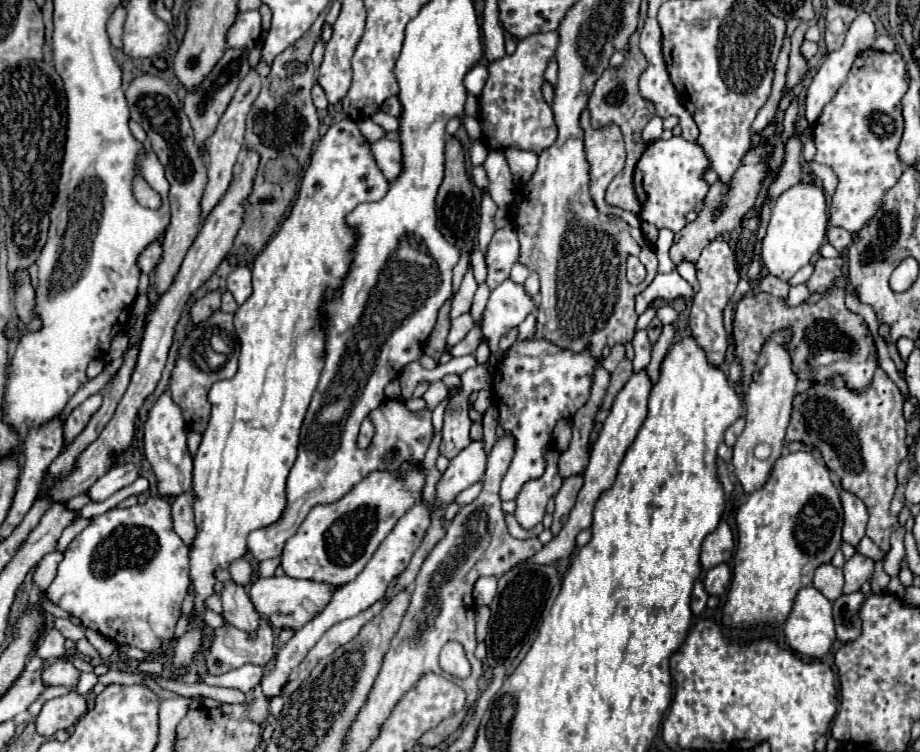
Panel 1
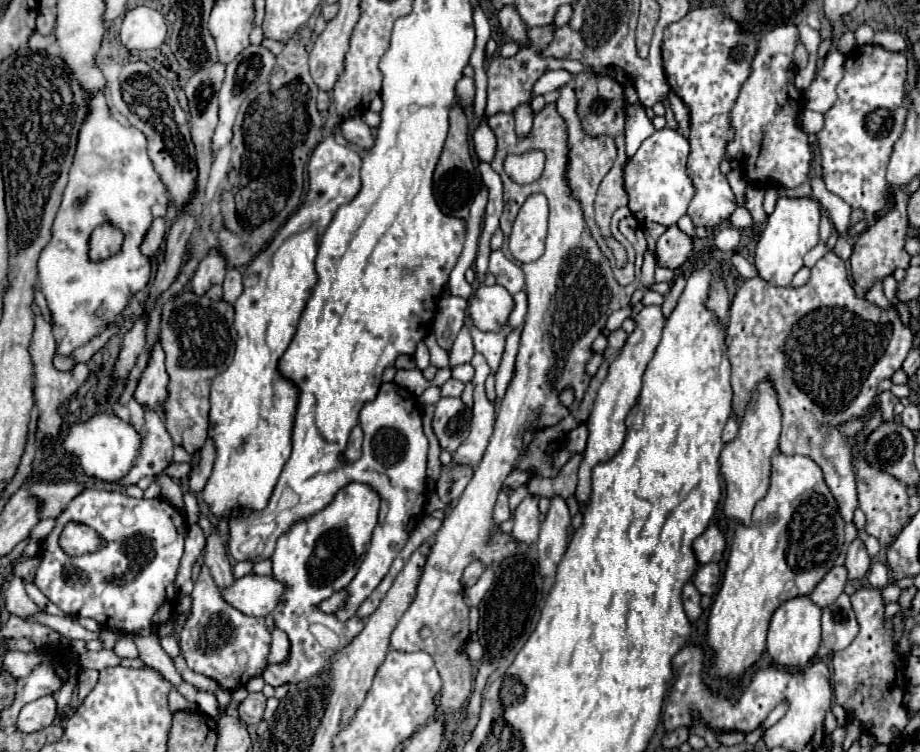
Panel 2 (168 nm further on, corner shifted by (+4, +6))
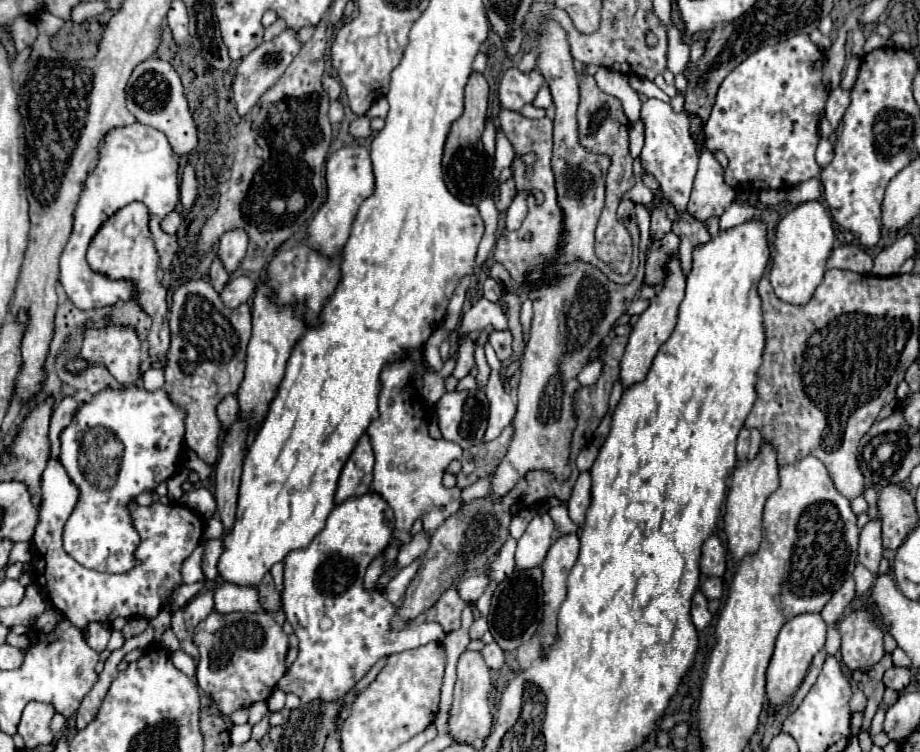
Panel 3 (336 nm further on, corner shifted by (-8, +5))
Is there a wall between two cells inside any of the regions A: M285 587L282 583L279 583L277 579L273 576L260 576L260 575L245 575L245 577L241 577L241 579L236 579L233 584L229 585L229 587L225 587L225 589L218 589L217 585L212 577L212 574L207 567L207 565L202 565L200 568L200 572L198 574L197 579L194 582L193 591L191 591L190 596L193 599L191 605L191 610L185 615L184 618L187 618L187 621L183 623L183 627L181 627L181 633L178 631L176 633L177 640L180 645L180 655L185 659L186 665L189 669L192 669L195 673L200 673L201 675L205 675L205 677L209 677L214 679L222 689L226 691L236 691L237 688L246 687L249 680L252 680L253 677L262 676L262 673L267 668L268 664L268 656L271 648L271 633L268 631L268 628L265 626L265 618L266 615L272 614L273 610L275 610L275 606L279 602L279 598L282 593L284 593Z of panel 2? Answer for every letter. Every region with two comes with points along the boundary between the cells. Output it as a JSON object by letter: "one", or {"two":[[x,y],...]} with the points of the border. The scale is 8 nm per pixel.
{"A":{"two":[[220,590],[220,594],[235,608],[249,615],[263,617]]}}

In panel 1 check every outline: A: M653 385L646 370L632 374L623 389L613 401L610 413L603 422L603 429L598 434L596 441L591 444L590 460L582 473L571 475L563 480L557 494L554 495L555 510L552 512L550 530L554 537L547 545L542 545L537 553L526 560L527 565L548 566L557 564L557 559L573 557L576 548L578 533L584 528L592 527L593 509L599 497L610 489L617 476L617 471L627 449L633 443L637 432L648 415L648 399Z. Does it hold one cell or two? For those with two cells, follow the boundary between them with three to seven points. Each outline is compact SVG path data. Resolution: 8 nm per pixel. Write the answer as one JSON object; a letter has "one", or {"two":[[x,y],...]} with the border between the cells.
{"A":{"two":[[582,473],[583,481],[575,501],[568,512],[565,522],[554,535]]}}

